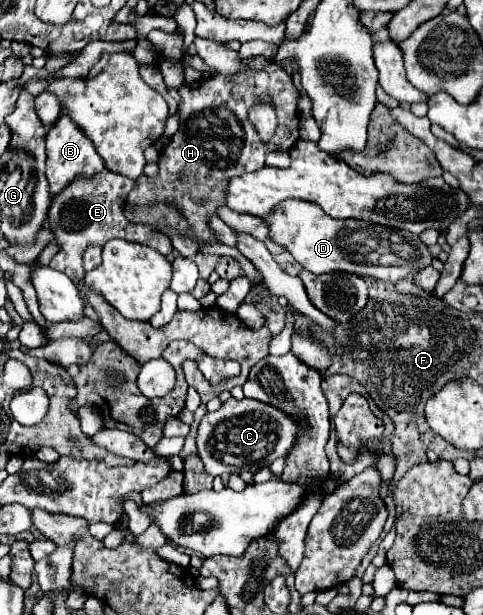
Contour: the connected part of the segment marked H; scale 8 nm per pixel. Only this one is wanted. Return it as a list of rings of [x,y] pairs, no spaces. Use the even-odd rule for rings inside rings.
[[[273,63],[273,67],[267,69],[269,71],[261,71],[261,75],[241,75],[241,83],[237,83],[237,95],[229,91],[229,83],[225,83],[221,75],[213,75],[195,83],[185,83],[179,89],[181,127],[159,157],[159,175],[141,175],[137,179],[137,187],[129,193],[127,203],[131,207],[151,207],[153,203],[171,203],[177,207],[177,211],[187,219],[191,229],[187,231],[187,235],[179,235],[171,229],[167,237],[183,257],[189,257],[189,253],[197,251],[199,243],[219,243],[217,235],[209,227],[209,219],[217,215],[217,209],[221,205],[225,205],[229,179],[233,175],[265,167],[265,157],[273,153],[277,146],[281,150],[289,150],[299,141],[297,103],[301,99],[301,93],[295,89],[291,77],[279,65]],[[261,97],[273,99],[273,107],[277,113],[277,129],[269,141],[263,141],[259,137],[257,129],[247,117],[249,109],[259,103]]]

